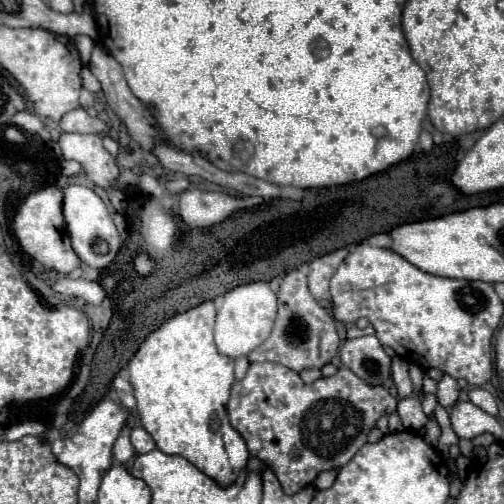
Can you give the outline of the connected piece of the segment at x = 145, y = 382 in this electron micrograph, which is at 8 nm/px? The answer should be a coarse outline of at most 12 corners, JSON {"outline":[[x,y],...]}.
{"outline":[[214,302],[176,314],[130,360],[140,422],[218,484],[250,452],[226,404],[234,360]]}

